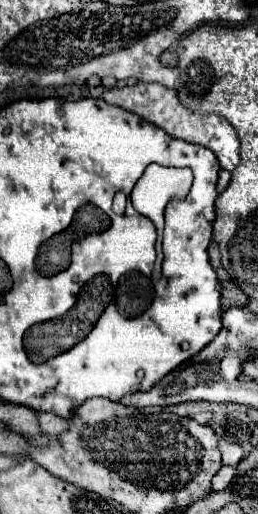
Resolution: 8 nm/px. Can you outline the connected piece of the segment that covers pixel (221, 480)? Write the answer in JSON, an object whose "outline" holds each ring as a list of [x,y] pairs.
{"outline":[[[221,466],[221,470],[213,476],[213,490],[215,492],[225,490],[231,484],[233,476],[235,476],[235,468],[233,466]]]}

